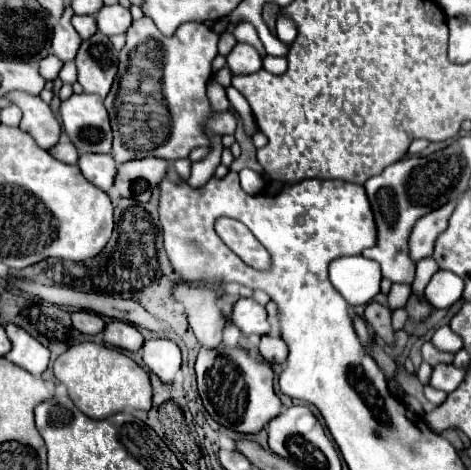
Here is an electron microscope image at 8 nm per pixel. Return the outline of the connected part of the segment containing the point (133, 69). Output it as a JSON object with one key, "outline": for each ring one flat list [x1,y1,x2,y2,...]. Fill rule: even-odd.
{"outline":[[149,17,133,21,133,25,127,29,127,45,119,55,117,79,105,99,105,109,109,111,113,127,111,153,119,165,151,155,175,161,187,157,195,147,207,147,207,133,215,133,219,137,235,133,237,117,231,111,213,111,207,99,207,81,213,75,211,65,217,57,217,41,219,35,203,23,185,23,173,37,165,37]]}

